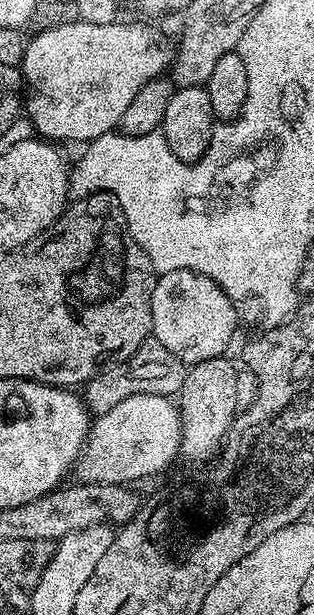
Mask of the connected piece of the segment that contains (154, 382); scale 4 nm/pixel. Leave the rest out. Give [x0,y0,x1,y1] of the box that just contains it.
[84,337,186,417]

